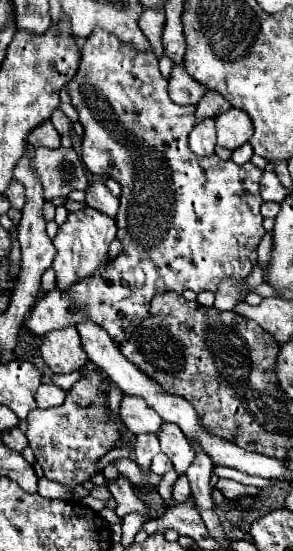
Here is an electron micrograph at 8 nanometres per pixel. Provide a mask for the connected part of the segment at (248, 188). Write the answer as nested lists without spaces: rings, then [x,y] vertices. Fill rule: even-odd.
[[[93,31],[81,49],[81,65],[67,83],[67,91],[85,129],[83,163],[93,175],[111,177],[121,185],[117,237],[123,243],[123,253],[69,291],[53,289],[41,297],[31,309],[25,327],[33,335],[45,335],[45,331],[77,325],[79,321],[93,321],[105,327],[115,343],[121,343],[149,315],[149,303],[157,293],[183,293],[185,289],[215,293],[227,275],[245,279],[257,263],[257,245],[265,235],[259,213],[263,203],[259,179],[263,171],[253,163],[237,165],[221,161],[217,155],[197,159],[191,153],[187,137],[195,127],[195,105],[177,105],[169,99],[167,79],[157,67],[157,55],[153,51],[137,51],[107,31]]]

